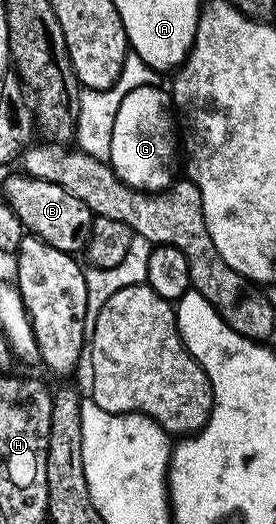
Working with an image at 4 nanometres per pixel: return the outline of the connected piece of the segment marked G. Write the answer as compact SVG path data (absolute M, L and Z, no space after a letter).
M145 85L132 89L120 102L112 126L109 164L115 173L138 191L162 191L176 178L174 166L180 163L180 135L174 132L176 108L169 90Z

